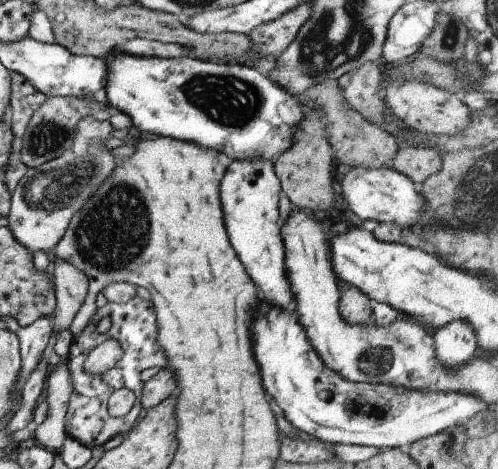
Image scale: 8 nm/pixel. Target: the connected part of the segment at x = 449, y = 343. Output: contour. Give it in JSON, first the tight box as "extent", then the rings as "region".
{"extent":[432,319,479,369],"region":[[[454,319],[434,330],[432,334],[435,353],[443,367],[457,369],[479,352],[477,334],[470,321]]]}

